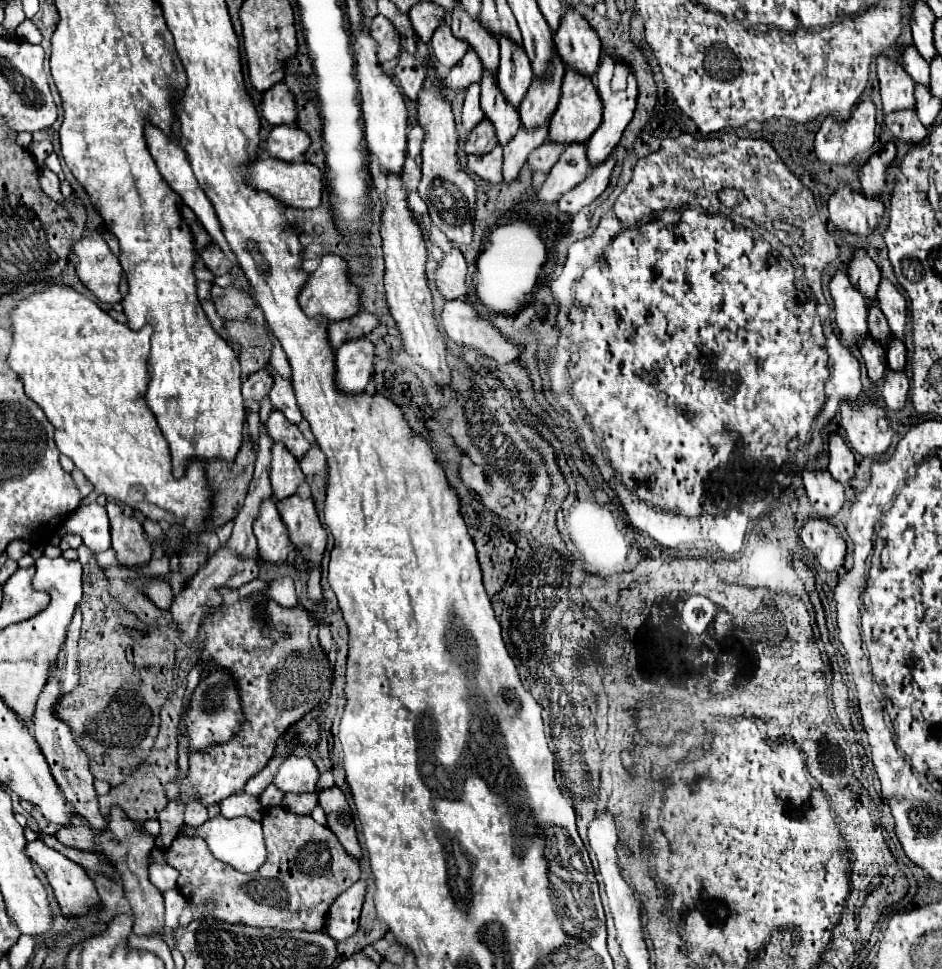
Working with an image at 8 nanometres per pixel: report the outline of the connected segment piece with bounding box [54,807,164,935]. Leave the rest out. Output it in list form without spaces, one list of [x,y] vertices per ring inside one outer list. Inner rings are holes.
[[[112,807],[110,821],[108,821],[106,829],[102,829],[100,833],[96,833],[88,825],[70,825],[62,831],[56,831],[54,835],[59,842],[66,846],[76,847],[76,849],[82,849],[88,853],[96,853],[96,855],[104,855],[112,863],[112,867],[118,873],[118,877],[122,879],[122,883],[126,885],[124,895],[126,895],[126,899],[132,907],[132,913],[136,917],[134,919],[134,933],[136,935],[148,935],[148,933],[162,935],[164,899],[162,899],[162,893],[148,879],[148,853],[156,845],[154,837],[138,831],[132,825],[132,821],[120,811],[120,807]]]

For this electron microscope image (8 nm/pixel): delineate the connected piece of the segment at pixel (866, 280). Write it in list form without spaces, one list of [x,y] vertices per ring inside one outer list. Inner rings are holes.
[[[858,251],[850,263],[848,271],[850,283],[862,293],[866,303],[878,301],[878,285],[880,285],[880,271],[876,263],[866,255],[866,251]]]

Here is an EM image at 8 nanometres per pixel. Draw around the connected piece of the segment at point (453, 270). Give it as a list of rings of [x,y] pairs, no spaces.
[[[452,247],[444,253],[434,281],[444,299],[460,299],[466,295],[466,261],[458,247]]]

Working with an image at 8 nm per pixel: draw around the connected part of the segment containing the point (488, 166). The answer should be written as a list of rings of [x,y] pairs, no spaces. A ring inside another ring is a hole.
[[[494,147],[486,155],[468,155],[468,169],[488,183],[502,181],[502,149]]]

